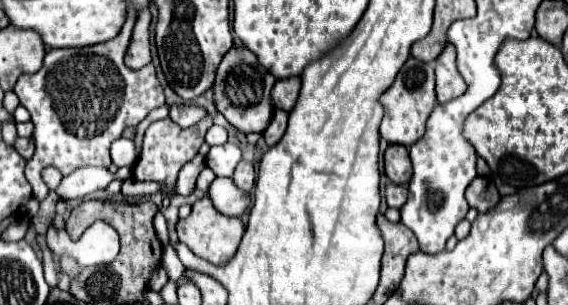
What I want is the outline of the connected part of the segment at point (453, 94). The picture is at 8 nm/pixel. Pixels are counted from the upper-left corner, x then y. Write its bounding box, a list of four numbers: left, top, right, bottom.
[436,43,466,103]

